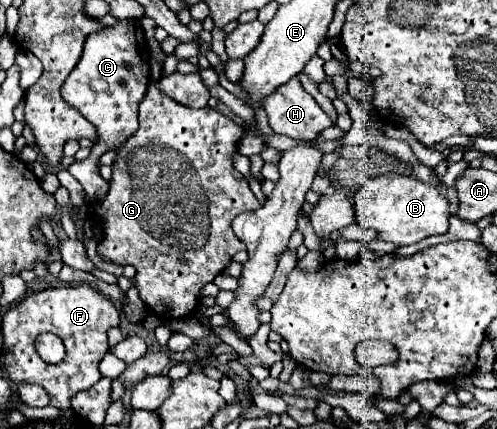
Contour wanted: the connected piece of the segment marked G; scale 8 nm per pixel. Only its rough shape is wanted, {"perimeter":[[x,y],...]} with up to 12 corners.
{"perimeter":[[149,85],[91,203],[161,319],[245,251],[245,131]]}

